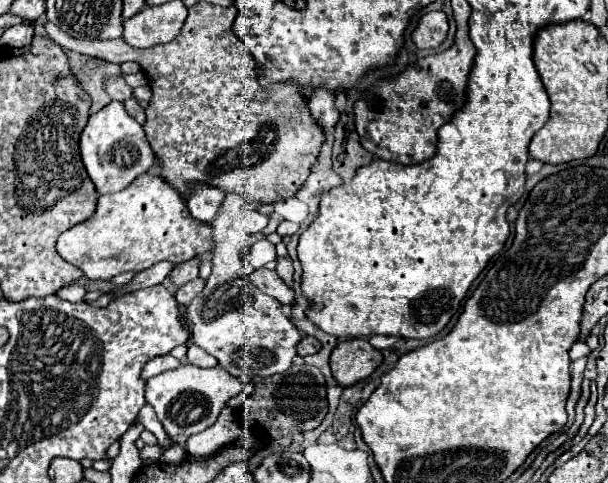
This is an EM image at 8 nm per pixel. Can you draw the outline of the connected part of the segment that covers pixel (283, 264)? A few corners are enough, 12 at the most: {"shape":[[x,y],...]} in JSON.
{"shape":[[290,257],[276,259],[276,273],[286,285],[292,285]]}

